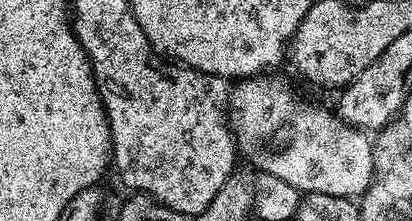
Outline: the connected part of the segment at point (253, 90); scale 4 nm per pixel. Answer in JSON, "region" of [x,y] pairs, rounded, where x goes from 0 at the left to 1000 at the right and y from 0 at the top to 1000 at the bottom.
{"region":[[[619,344],[575,376],[556,430],[553,548],[568,597],[568,638],[597,679],[626,679],[653,652],[663,624],[704,624],[694,661],[675,661],[665,697],[646,715],[643,765],[680,814],[699,814],[709,851],[733,878],[786,869],[796,887],[867,900],[886,878],[908,810],[908,665],[900,629],[881,593],[837,566],[818,511],[789,498],[782,480],[750,480],[748,466],[723,466],[704,389],[675,344]]]}

